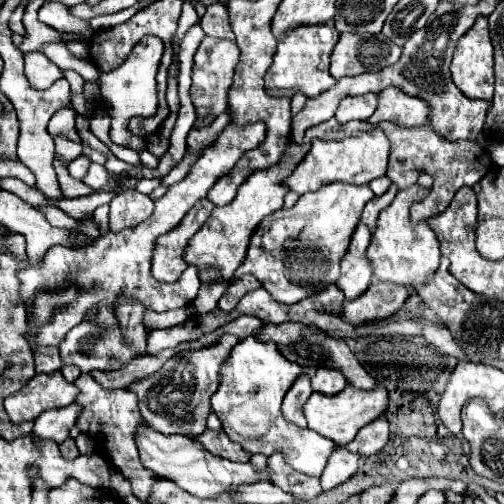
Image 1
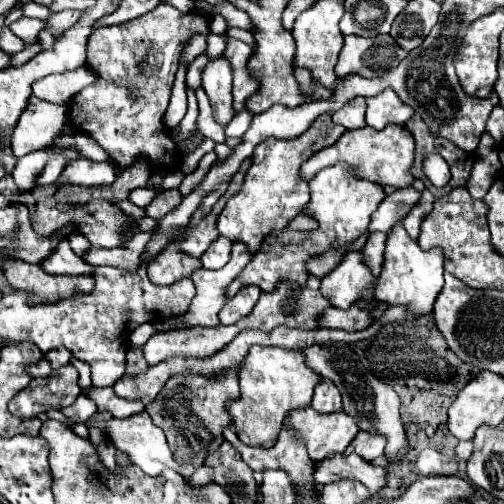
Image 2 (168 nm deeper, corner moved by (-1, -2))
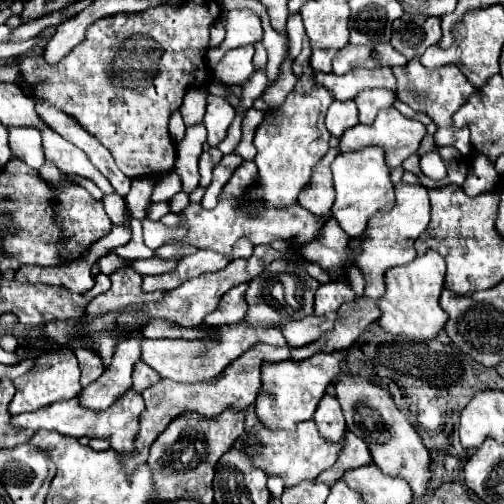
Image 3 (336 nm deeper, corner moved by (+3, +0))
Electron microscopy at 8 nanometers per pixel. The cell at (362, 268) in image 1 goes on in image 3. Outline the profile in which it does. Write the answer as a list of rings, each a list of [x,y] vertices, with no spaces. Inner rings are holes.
[[[330,282],[330,284],[322,284],[316,292],[316,300],[314,300],[314,314],[328,314],[338,310],[342,304],[352,302],[356,298],[352,286],[348,282]]]

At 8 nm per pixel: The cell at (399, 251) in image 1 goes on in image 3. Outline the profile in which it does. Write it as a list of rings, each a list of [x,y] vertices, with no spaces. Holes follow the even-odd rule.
[[[428,250],[424,256],[416,256],[406,266],[390,268],[384,276],[386,292],[382,298],[378,298],[378,308],[382,310],[382,316],[378,320],[380,326],[386,332],[406,334],[416,340],[434,338],[448,318],[438,304],[438,296],[444,286],[444,272],[446,272],[444,258],[434,250]]]

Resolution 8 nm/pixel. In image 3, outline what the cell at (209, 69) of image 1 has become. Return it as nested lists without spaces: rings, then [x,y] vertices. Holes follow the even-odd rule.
[[[216,94],[208,96],[204,126],[208,130],[208,144],[210,146],[216,146],[226,136],[226,130],[232,124],[234,116],[236,116],[236,112],[226,98],[216,96]]]

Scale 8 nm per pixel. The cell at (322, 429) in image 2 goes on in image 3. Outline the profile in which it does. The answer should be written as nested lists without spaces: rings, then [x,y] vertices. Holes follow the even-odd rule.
[[[304,420],[302,424],[298,424],[294,430],[264,430],[262,426],[256,428],[256,440],[266,444],[264,448],[254,448],[248,446],[246,450],[252,454],[252,462],[256,468],[264,470],[266,474],[278,474],[284,478],[286,486],[294,486],[300,484],[306,478],[316,478],[322,470],[330,468],[336,458],[338,458],[338,448],[342,448],[342,440],[340,442],[328,442],[322,440],[314,420]]]

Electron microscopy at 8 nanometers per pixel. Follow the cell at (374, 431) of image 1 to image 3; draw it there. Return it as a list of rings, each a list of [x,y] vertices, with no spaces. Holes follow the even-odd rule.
[[[350,432],[350,434],[346,434],[344,448],[342,448],[338,460],[334,462],[334,466],[328,468],[326,472],[322,472],[316,480],[318,482],[326,482],[326,484],[332,486],[344,474],[344,470],[356,468],[356,466],[362,466],[362,464],[372,464],[370,450],[366,448],[366,442],[362,438],[358,438],[358,436],[354,436]]]

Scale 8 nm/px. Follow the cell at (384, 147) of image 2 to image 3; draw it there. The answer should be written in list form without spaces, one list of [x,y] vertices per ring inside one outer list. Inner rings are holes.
[[[388,108],[388,110],[382,110],[378,112],[376,116],[376,122],[370,124],[370,126],[354,126],[354,128],[348,128],[340,142],[338,142],[338,152],[356,152],[356,150],[362,150],[366,146],[378,146],[378,148],[384,148],[384,154],[386,154],[386,164],[388,168],[396,168],[400,166],[408,156],[412,156],[416,150],[418,150],[418,144],[420,140],[424,138],[426,134],[426,128],[424,124],[416,122],[416,120],[408,120],[404,118],[396,108]]]

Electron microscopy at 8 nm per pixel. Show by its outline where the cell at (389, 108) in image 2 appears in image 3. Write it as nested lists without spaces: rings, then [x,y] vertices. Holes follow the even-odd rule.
[[[364,90],[354,98],[358,106],[360,124],[372,124],[378,110],[392,108],[396,102],[396,94],[390,90]]]

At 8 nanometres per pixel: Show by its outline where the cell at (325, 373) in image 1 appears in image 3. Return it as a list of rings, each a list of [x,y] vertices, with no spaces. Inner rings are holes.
[[[330,394],[322,396],[322,400],[318,402],[318,408],[314,412],[314,422],[326,440],[338,442],[342,438],[346,424],[344,424],[342,408],[334,396],[330,396]]]

